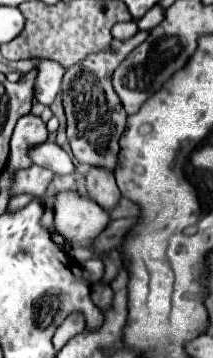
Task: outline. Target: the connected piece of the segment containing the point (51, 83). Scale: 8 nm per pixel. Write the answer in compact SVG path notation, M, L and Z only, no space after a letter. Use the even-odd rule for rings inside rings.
M42 60L38 66L38 78L36 78L36 100L44 106L50 106L54 102L54 98L60 94L60 86L62 86L62 76L64 76L66 68L62 68L60 64L52 62L52 60Z

